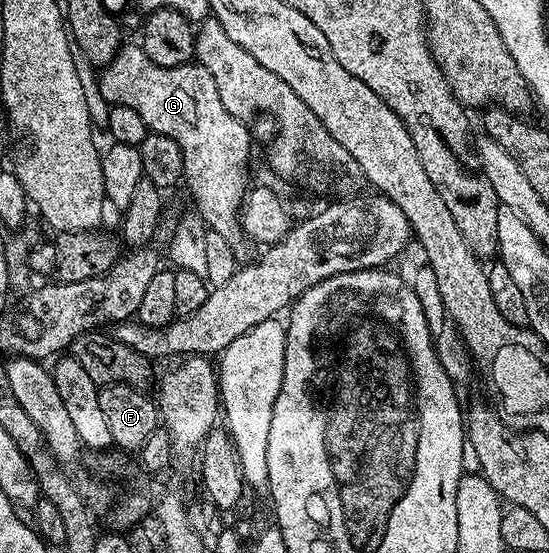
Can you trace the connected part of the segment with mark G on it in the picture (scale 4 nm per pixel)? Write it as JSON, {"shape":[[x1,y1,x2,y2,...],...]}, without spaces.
{"shape":[[125,44,100,71,99,83,106,101,135,108,150,132,171,136,175,144,179,144,185,161,183,182,189,185,189,194,197,205,194,206,196,213,201,215,208,229,227,239,238,256,245,256,250,243,242,231,239,211,251,186,249,130,242,119,231,116,231,112,223,108,211,72,199,64,163,68,149,60,140,45]]}

